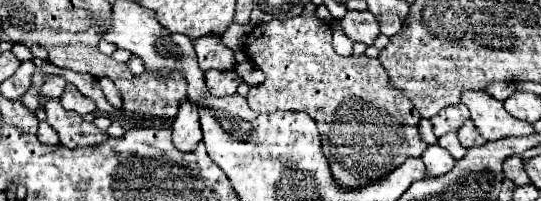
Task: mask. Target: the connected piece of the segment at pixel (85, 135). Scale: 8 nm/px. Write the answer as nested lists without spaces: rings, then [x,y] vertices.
[[[51,98],[45,102],[45,112],[47,112],[47,122],[57,130],[59,142],[69,148],[77,146],[95,146],[103,144],[109,134],[99,130],[95,124],[87,124],[83,116],[77,112],[69,112],[61,106],[59,98]]]

